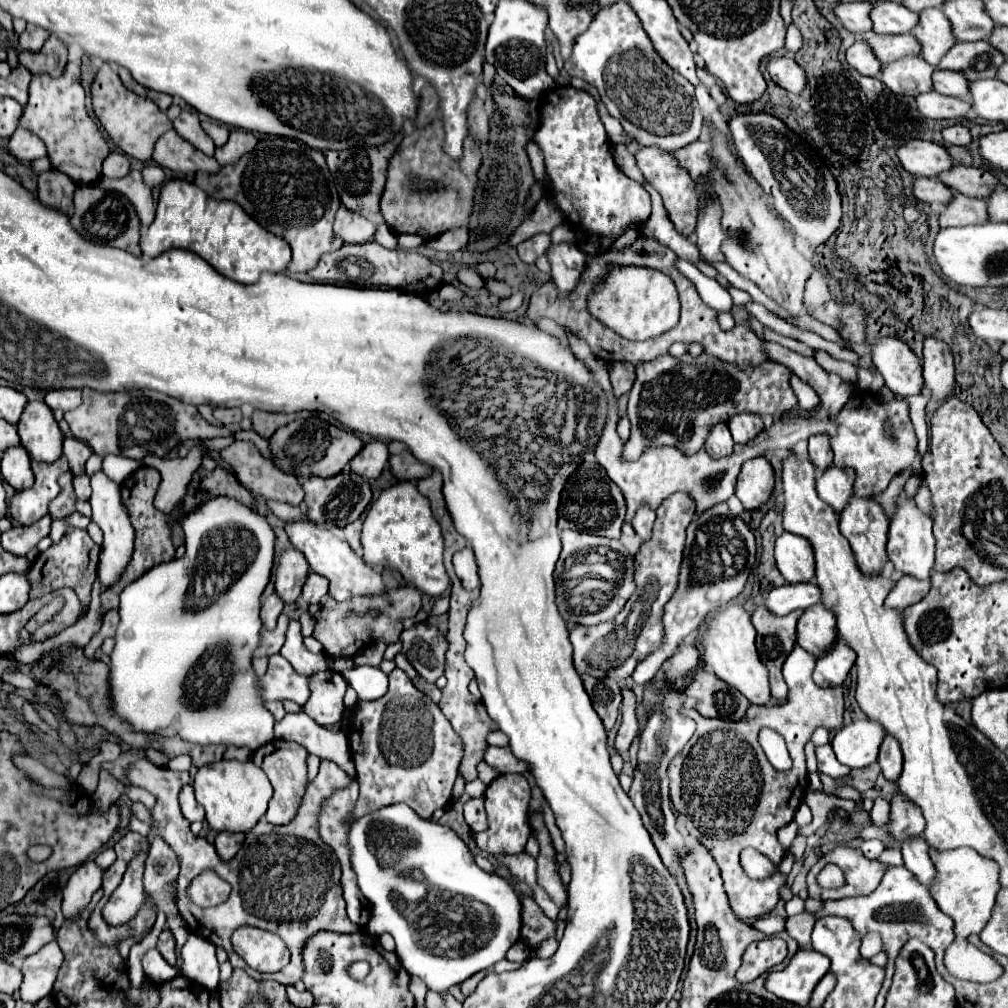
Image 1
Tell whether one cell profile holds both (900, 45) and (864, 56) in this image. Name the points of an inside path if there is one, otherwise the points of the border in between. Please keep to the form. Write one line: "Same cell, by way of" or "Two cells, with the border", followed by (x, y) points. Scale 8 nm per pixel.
Two cells, with the border (858, 39), (868, 42), (868, 45), (871, 46), (876, 57), (882, 62), (882, 65)

